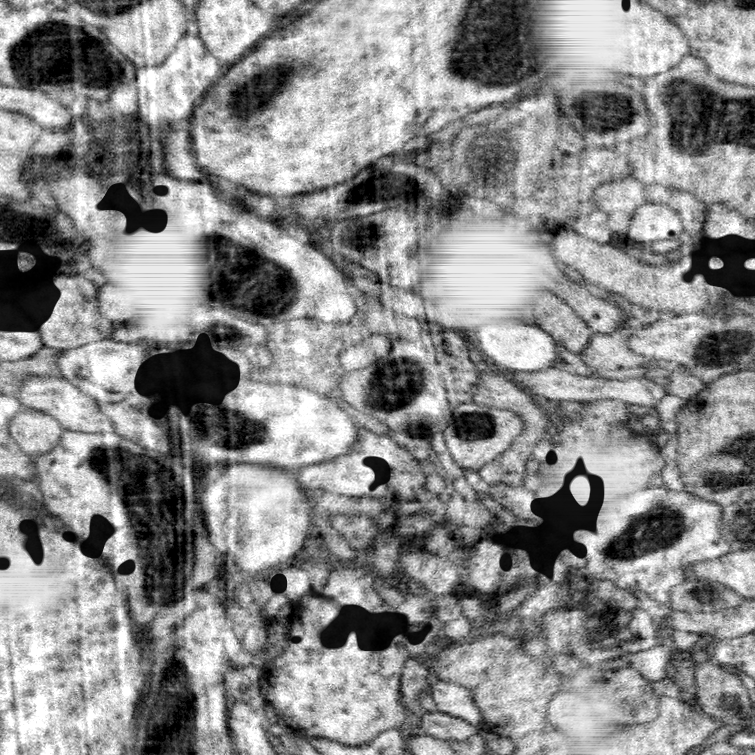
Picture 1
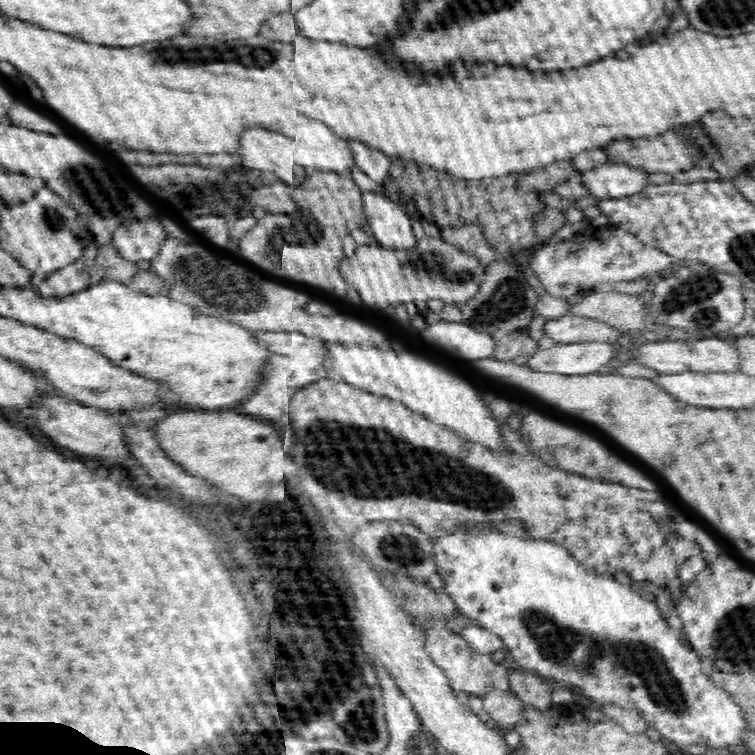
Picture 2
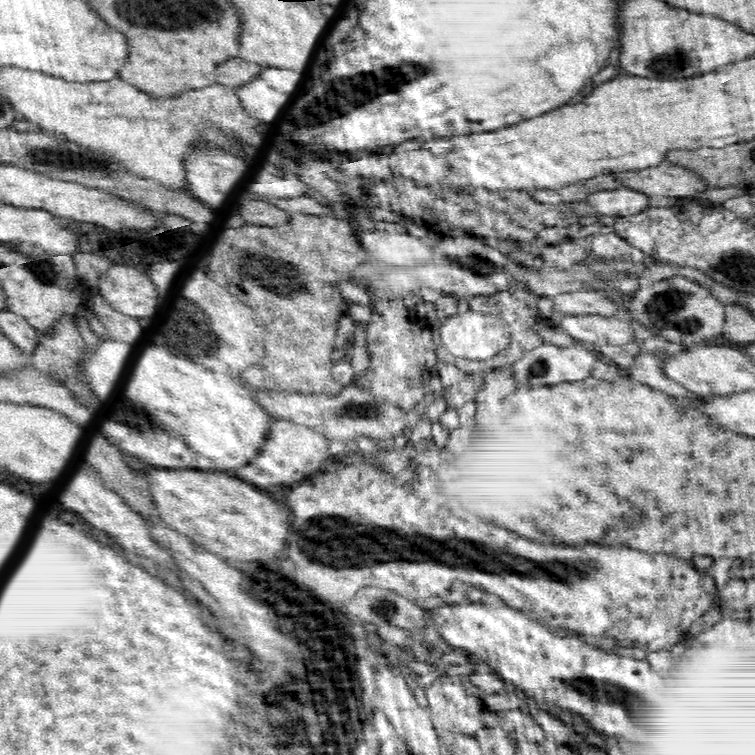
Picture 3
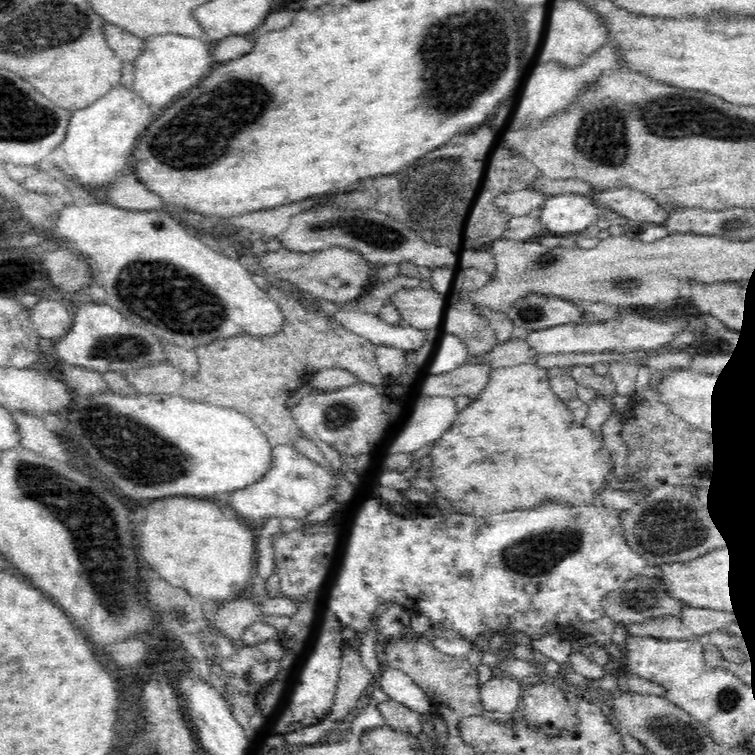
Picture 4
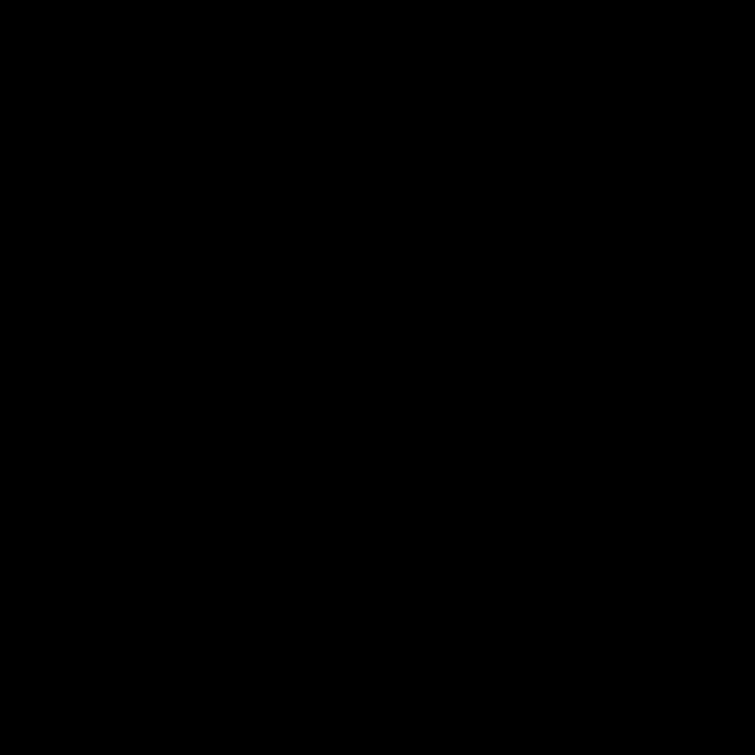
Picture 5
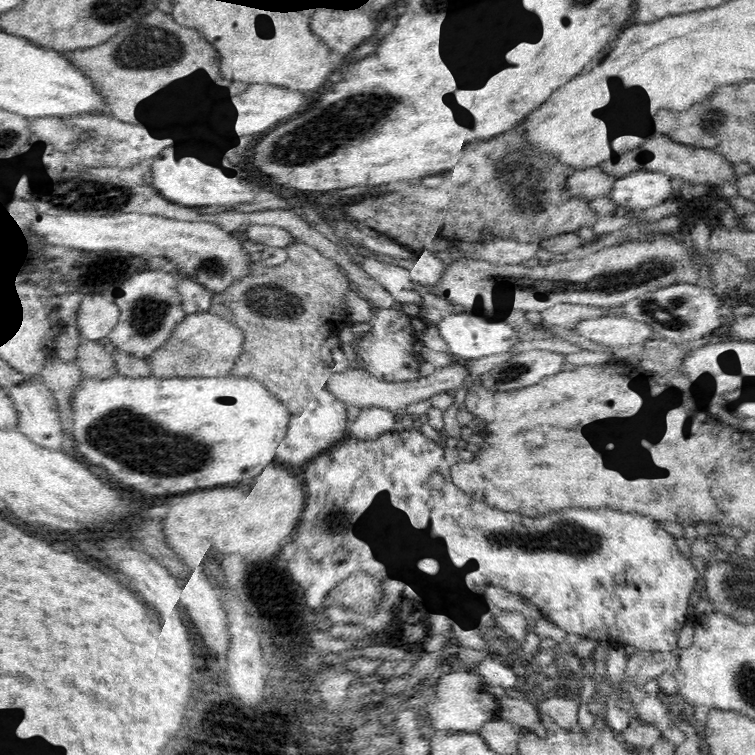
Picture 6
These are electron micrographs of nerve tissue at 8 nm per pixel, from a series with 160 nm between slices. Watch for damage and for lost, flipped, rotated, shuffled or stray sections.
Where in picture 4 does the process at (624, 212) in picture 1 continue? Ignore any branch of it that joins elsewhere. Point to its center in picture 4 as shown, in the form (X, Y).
(529, 201)

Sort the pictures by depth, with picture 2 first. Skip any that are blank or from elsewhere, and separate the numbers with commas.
2, 3, 6, 4, 1

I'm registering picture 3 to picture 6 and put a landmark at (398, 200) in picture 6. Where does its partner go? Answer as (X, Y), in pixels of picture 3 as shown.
(414, 170)

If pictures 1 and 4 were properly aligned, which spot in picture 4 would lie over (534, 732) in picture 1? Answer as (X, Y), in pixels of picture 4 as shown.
(471, 722)

